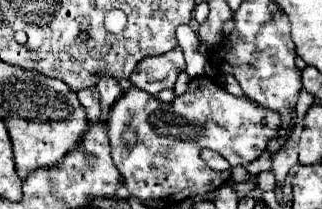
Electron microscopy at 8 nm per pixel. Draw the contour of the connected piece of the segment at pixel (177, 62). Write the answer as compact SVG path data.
M176 46L174 50L170 50L162 56L144 58L132 72L130 82L136 88L156 96L158 92L162 92L166 88L174 88L178 74L184 70L186 70L184 52L180 46Z

